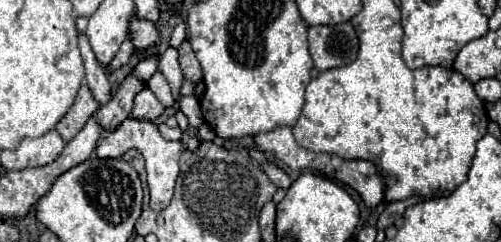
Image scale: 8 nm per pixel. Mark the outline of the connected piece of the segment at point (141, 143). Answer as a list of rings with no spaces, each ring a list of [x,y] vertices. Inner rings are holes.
[[[125,119],[119,127],[113,131],[107,131],[101,135],[97,143],[97,157],[121,157],[127,149],[139,149],[145,157],[145,167],[147,167],[147,187],[151,193],[151,207],[155,211],[163,211],[173,197],[173,187],[179,175],[179,157],[183,151],[181,141],[165,141],[159,133],[159,127],[153,121],[139,121],[139,119]]]

